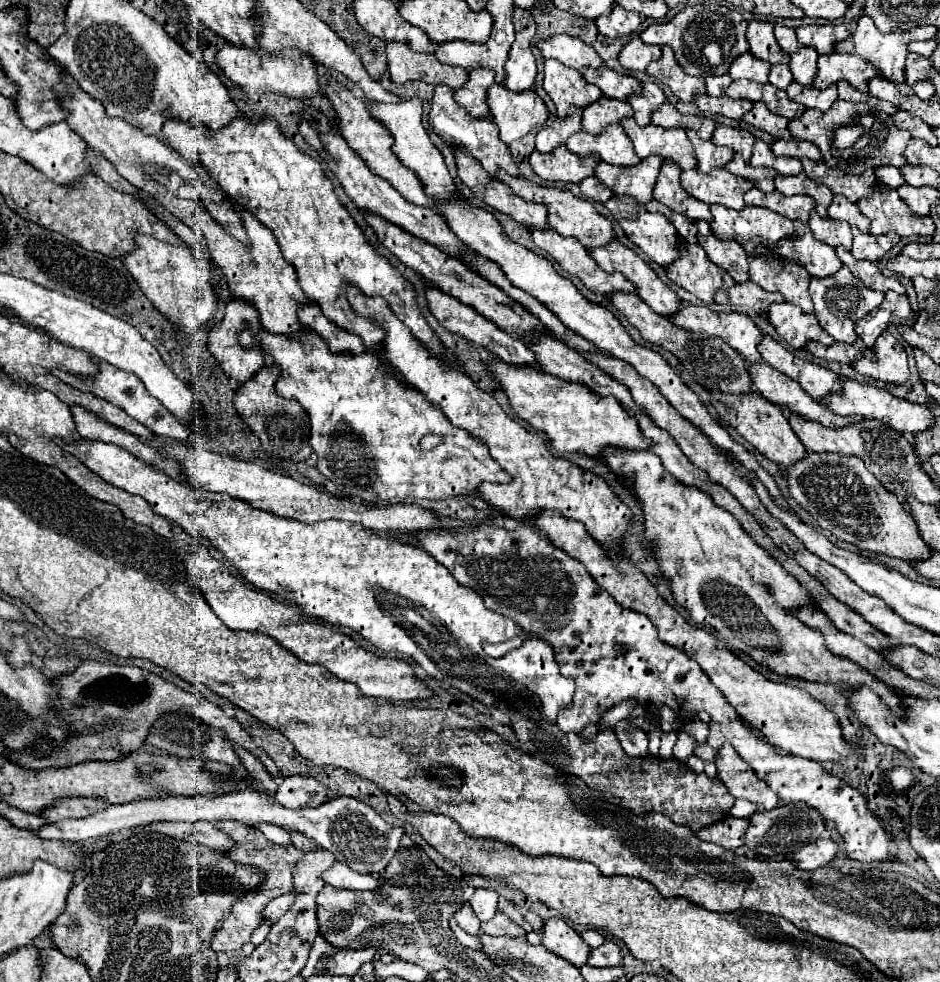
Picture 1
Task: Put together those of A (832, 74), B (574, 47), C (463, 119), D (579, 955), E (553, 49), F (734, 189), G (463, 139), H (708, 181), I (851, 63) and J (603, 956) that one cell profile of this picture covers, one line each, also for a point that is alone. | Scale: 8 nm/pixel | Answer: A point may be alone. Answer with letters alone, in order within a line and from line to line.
A I
B E
C G
D
F H
J

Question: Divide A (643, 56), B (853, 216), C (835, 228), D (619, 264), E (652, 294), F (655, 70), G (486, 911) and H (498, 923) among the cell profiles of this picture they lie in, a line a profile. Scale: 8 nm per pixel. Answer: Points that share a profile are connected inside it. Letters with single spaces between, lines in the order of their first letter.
A
B
C
D E
F
G
H

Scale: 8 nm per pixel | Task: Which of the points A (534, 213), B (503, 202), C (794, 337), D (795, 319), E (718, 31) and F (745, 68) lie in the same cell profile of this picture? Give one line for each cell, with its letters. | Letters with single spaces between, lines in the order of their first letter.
A B
C D
E
F

